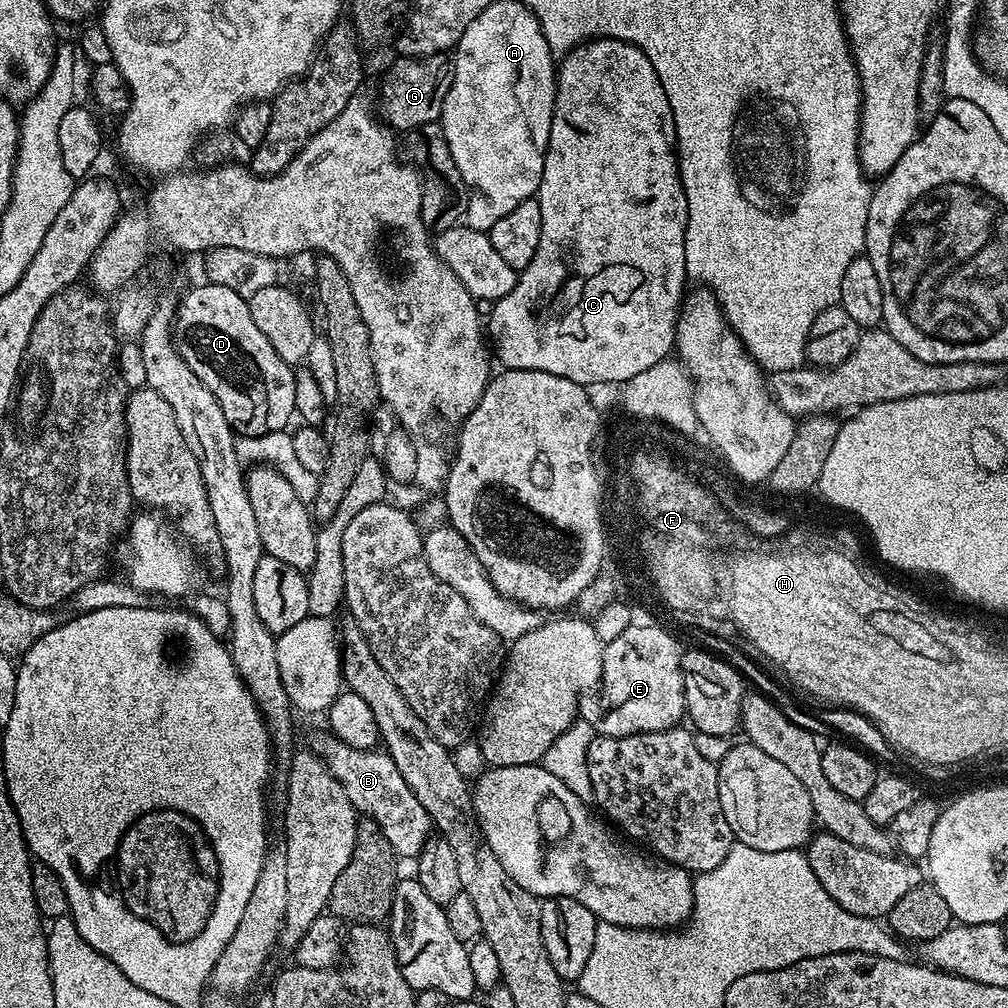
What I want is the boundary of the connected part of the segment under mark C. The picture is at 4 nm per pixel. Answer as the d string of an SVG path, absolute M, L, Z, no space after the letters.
M593 38L577 44L575 50L559 61L556 101L538 199L542 210L542 238L538 242L538 250L534 250L534 258L530 258L528 265L519 269L514 290L495 301L491 305L492 313L486 316L486 328L490 333L495 359L497 356L505 369L542 370L585 386L620 386L634 378L634 374L642 374L642 370L650 370L650 366L669 359L674 352L676 318L686 292L684 284L688 280L684 245L688 203L680 181L674 114L670 110L670 102L666 102L666 90L662 90L662 82L658 82L658 74L654 74L654 66L650 66L650 58L646 58L636 44L625 40Z

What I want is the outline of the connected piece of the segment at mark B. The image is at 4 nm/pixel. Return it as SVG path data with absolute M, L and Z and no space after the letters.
M331 731L316 732L312 736L311 751L323 758L334 778L342 782L342 790L346 790L346 798L356 808L361 817L378 822L382 834L386 834L386 842L390 842L397 857L415 858L424 849L424 843L430 839L433 831L430 814L426 814L426 806L414 798L414 790L406 786L406 778L398 771L398 766L384 750L363 752L354 746L346 746Z

